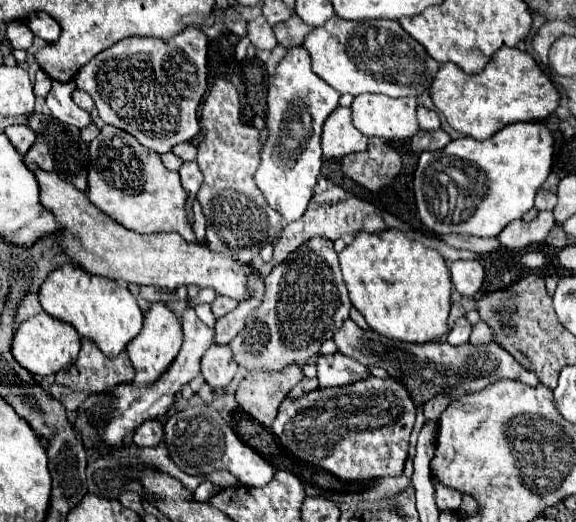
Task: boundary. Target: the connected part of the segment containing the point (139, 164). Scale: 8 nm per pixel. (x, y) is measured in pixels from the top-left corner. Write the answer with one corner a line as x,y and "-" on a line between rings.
106,125
90,143
90,157
88,199
98,209
130,231
142,234
175,232
180,233
189,243
196,241
192,225
186,217
188,195
180,185
178,171
168,171
162,165
158,153
138,145
138,141
134,141
134,137
122,129

